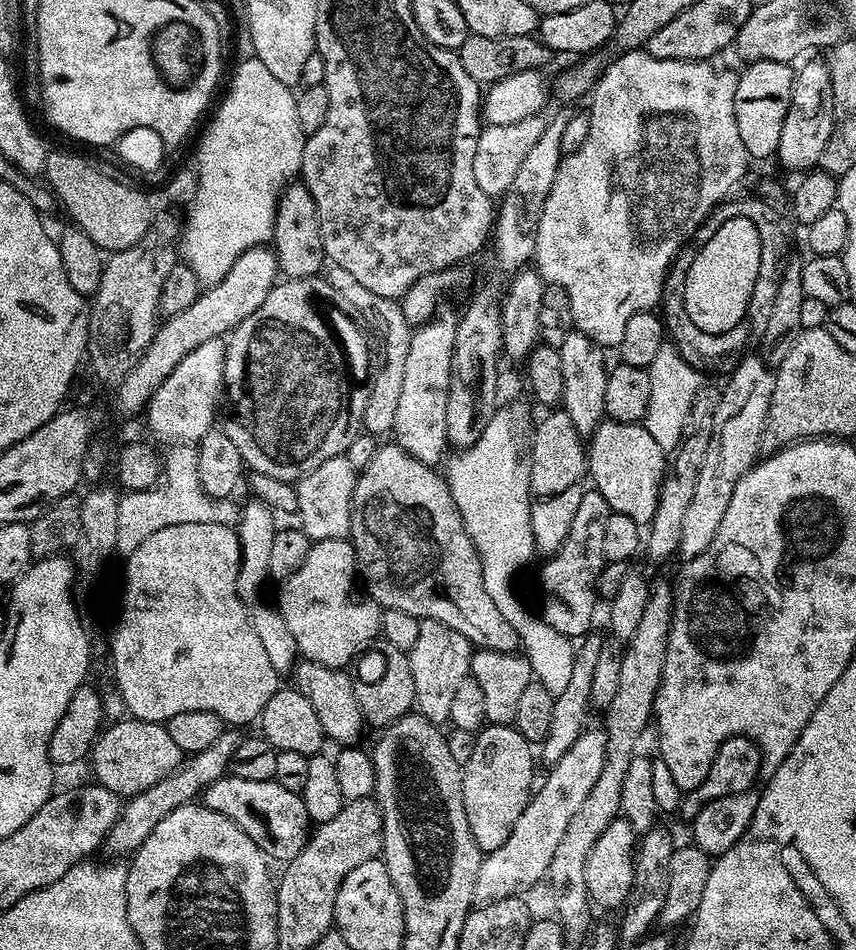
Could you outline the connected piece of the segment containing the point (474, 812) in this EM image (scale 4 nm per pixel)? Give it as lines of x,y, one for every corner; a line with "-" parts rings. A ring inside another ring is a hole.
488,724
476,733
474,755
470,762
462,765
462,806
466,806
466,822
470,822
470,834
474,834
474,842
480,847
481,853
487,854
498,850
506,838
510,838
510,830
514,830
514,822
518,822
518,814
526,810
529,800
534,795
532,784
533,745
522,738
515,726
510,724

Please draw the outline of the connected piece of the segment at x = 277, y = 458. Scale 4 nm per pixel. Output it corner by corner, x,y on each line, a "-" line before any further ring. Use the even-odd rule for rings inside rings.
307,276
297,280
281,279
272,287
270,294
266,294
266,302
262,302
262,306
258,306
258,310
254,310
250,318
246,318
237,328
232,329
224,346
222,396
226,404
228,400
228,413
225,416
223,413
222,416
224,433
234,441
234,446
238,446
238,454
242,454
245,465
252,472
289,482
301,480
303,476
310,474
310,470
322,466
326,458
345,455
344,447
348,444
348,368
344,365
344,356
340,353
331,330
324,325
324,320
320,317
319,310
316,309
316,282
318,282
316,276

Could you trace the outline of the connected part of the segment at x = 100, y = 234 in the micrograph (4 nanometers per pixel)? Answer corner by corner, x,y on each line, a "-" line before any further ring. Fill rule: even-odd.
49,151
44,163
43,179
46,178
47,187
57,201
64,203
66,211
72,215
71,223
81,228
92,241
105,253
121,252
134,246
148,233
148,227
154,219
154,208
148,205
148,200
136,188
115,180
108,172
103,172
96,164
91,164
84,156
75,156
72,152

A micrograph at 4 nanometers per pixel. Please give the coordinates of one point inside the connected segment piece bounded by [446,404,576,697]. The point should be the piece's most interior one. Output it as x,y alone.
489,483

